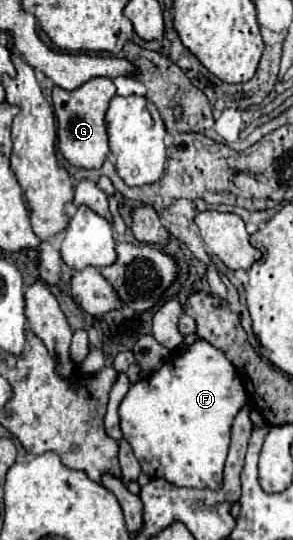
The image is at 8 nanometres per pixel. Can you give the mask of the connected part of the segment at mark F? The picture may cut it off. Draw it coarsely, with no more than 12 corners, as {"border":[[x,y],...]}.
{"border":[[199,339],[133,383],[121,431],[141,471],[221,489],[237,413],[263,417]]}

